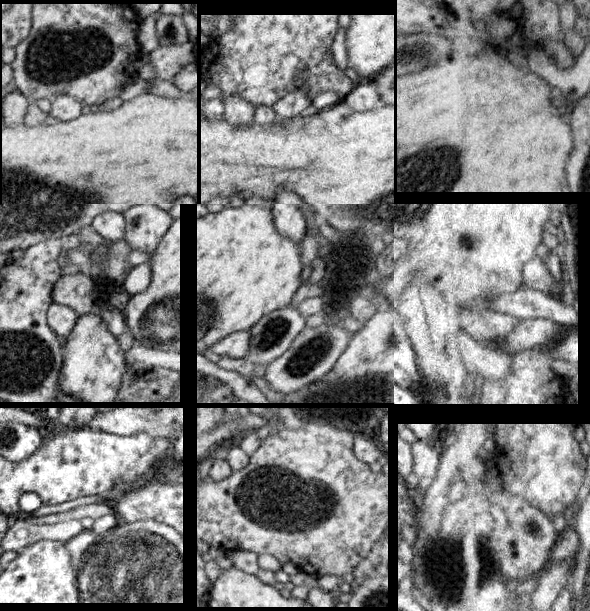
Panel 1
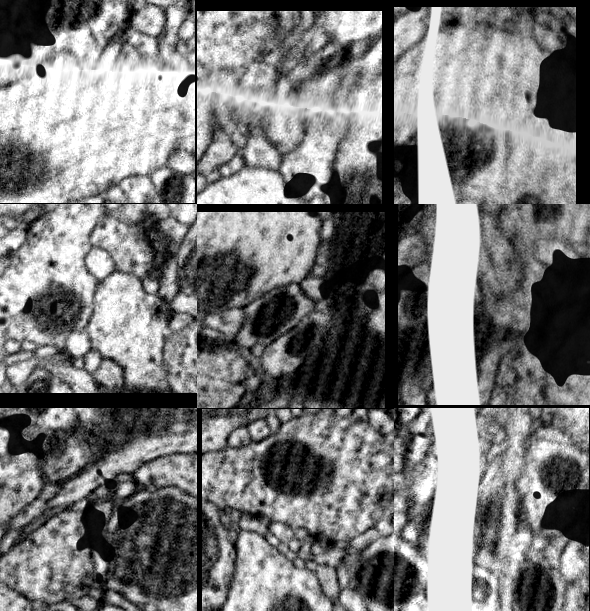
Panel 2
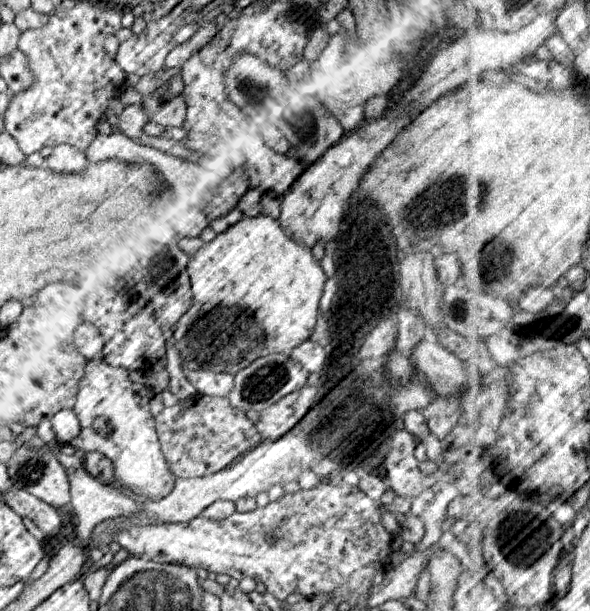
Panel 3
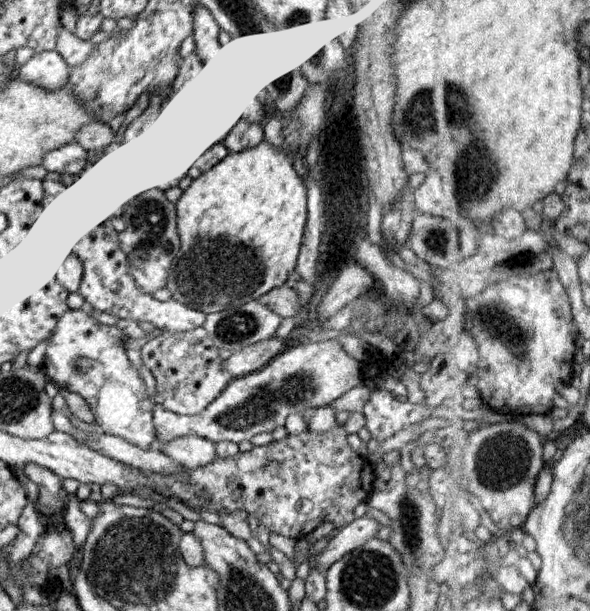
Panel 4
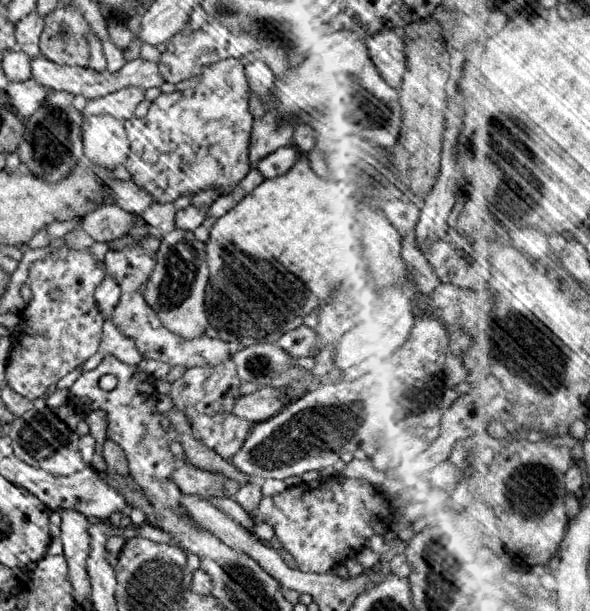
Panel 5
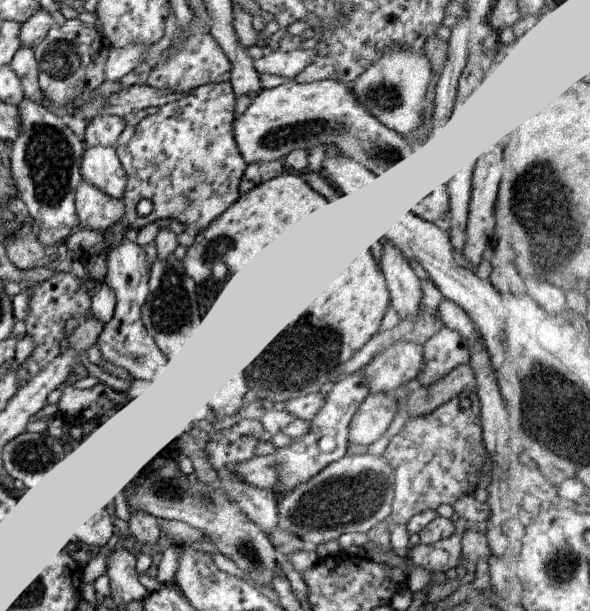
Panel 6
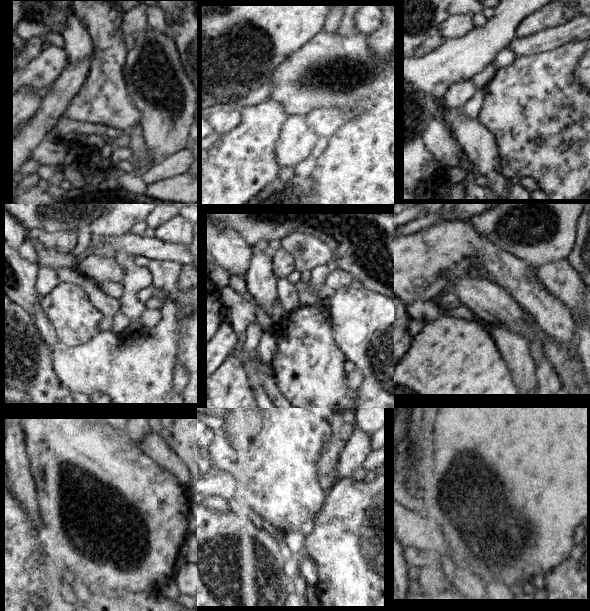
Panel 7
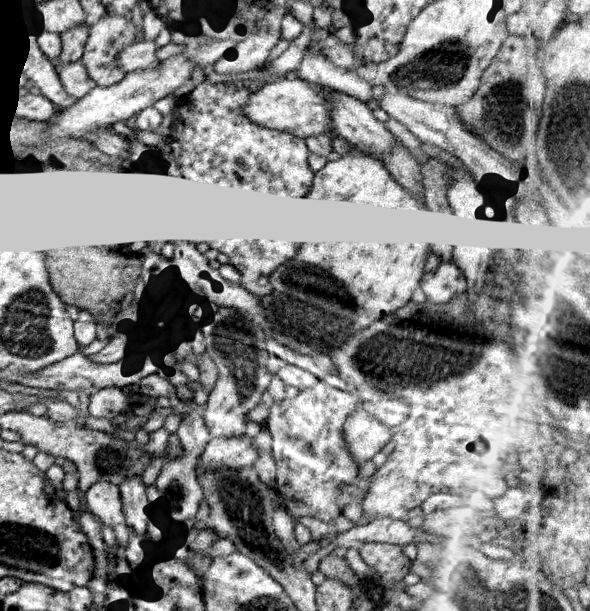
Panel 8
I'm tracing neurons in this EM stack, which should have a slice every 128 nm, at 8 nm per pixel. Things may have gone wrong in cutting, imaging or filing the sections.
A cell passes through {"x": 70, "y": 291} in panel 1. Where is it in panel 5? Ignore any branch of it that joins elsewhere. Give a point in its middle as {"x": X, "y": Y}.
{"x": 131, "y": 268}

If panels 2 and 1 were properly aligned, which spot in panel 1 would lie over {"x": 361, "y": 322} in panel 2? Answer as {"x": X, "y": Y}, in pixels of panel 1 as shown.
{"x": 355, "y": 348}

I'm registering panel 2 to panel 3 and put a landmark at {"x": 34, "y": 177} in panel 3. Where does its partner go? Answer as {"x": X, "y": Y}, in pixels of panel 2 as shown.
{"x": 59, "y": 90}

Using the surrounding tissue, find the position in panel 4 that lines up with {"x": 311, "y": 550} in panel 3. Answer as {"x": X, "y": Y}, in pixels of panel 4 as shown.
{"x": 296, "y": 487}

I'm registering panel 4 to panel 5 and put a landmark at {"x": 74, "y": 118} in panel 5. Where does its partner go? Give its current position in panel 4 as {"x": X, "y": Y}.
{"x": 21, "y": 62}

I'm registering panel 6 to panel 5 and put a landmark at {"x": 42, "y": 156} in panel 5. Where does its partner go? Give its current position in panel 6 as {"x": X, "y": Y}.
{"x": 39, "y": 182}

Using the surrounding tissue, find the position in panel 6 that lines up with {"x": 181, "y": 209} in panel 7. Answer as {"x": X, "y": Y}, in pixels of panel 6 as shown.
{"x": 441, "y": 515}

